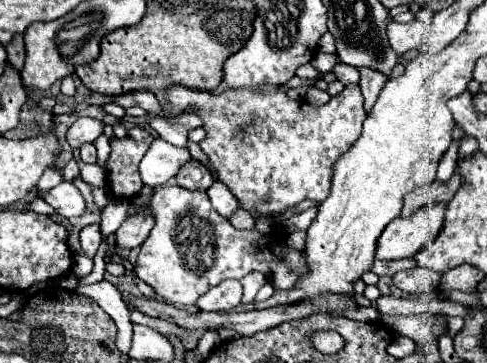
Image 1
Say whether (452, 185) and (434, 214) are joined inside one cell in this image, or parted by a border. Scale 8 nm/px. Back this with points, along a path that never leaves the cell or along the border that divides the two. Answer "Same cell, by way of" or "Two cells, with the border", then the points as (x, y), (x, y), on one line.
Two cells, with the border (399, 217), (410, 217), (417, 209), (438, 202), (446, 204)

